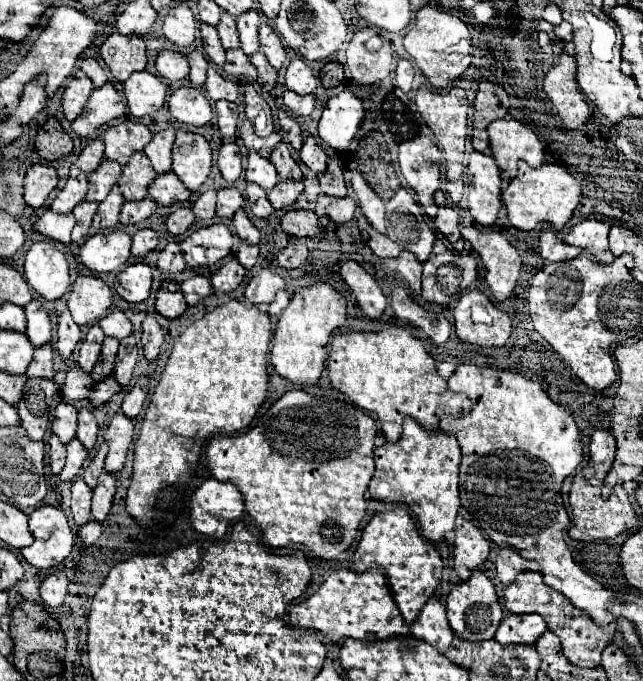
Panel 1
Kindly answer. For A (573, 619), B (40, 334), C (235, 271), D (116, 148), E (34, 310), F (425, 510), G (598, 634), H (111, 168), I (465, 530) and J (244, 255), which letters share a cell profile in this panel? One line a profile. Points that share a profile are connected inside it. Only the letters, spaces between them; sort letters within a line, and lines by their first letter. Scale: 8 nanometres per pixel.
A G
B E
C
D
F
H
I
J

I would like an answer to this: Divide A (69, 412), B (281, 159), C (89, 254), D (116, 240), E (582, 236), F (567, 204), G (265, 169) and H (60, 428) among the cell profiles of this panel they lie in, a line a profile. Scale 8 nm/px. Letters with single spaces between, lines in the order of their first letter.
A H
B
C D
E
F
G

